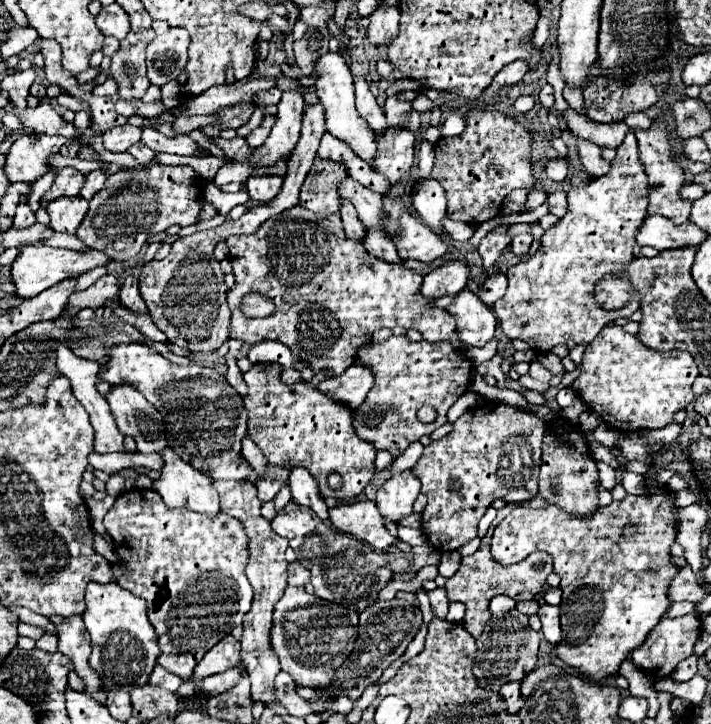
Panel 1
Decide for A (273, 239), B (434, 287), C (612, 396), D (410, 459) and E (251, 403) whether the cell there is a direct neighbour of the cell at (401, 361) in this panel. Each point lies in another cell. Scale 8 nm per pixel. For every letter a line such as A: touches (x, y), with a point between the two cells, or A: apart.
A: touches (359, 349)
B: apart
C: apart
D: touches (406, 447)
E: touches (357, 433)

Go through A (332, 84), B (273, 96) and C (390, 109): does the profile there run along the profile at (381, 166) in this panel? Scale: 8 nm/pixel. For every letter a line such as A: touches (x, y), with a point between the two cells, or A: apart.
A: touches (376, 150)
B: apart
C: touches (403, 128)

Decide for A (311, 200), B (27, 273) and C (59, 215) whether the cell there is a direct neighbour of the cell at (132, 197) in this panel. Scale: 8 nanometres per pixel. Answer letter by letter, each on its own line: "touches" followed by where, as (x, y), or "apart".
A: apart
B: touches (102, 252)
C: touches (83, 218)

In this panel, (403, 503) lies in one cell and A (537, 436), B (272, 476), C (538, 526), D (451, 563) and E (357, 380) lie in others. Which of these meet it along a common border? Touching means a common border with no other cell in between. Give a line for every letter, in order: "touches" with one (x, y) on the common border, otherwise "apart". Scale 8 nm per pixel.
A: touches (418, 479)
B: apart
C: apart
D: apart
E: apart

